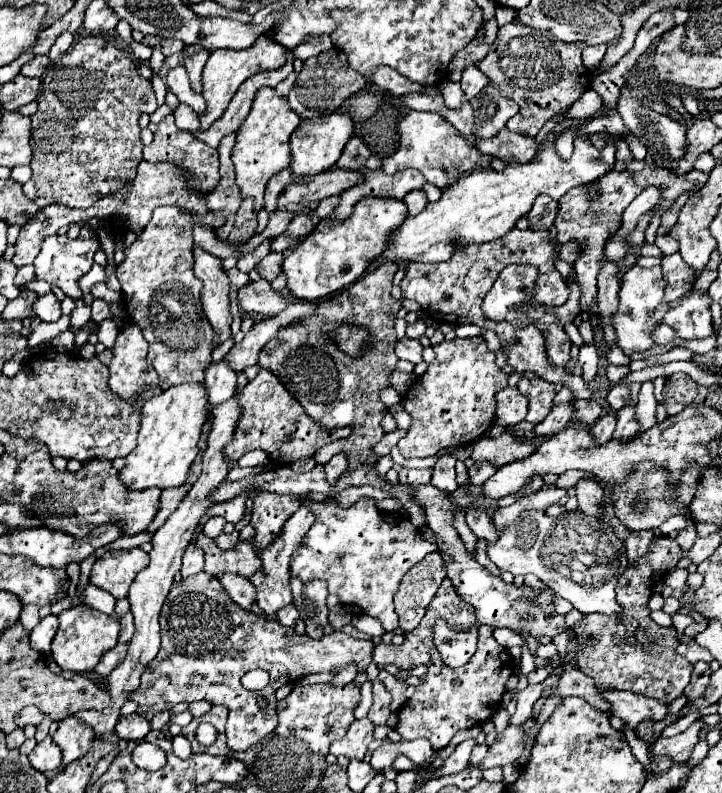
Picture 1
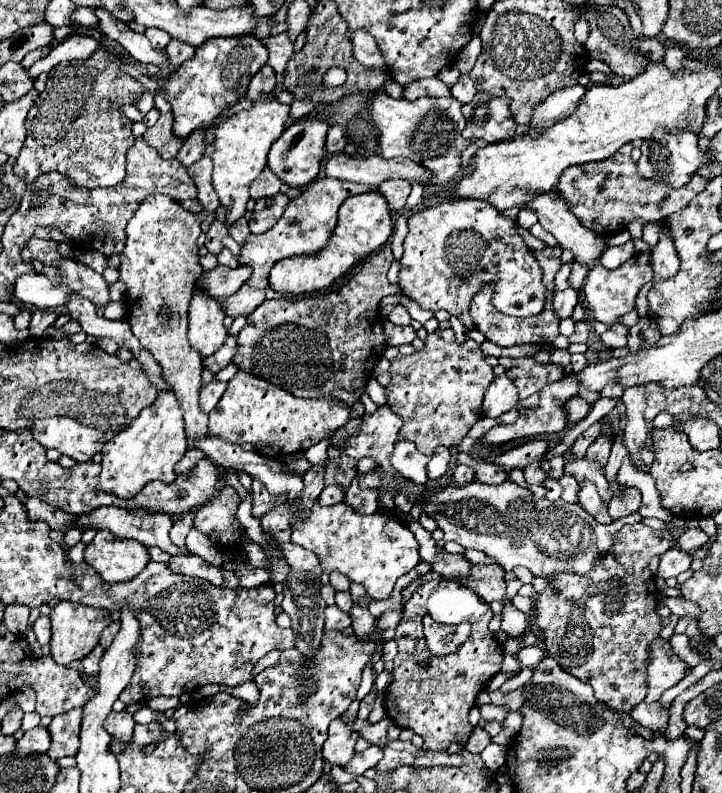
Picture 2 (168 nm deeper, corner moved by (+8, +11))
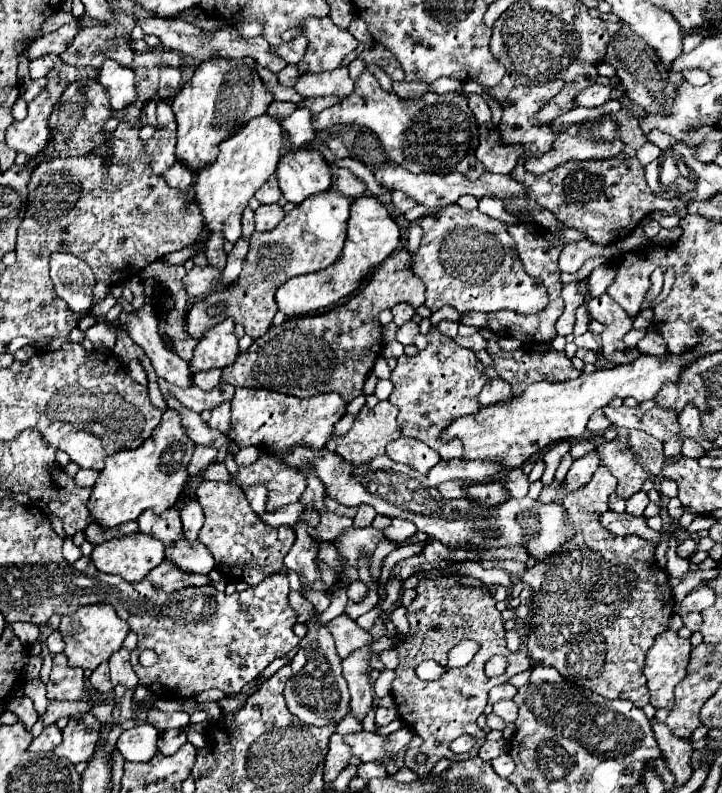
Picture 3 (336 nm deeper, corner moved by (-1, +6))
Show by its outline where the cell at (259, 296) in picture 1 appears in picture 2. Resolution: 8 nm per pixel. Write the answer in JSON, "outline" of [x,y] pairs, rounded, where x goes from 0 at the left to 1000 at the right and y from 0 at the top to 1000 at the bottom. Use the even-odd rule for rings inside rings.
{"outline":[[[302,334],[294,342],[283,342],[274,349],[271,362],[296,377],[310,377],[310,375],[324,372],[338,359],[338,354],[343,352],[343,342],[346,342],[346,337],[341,337],[341,334],[332,334],[327,339],[313,339],[307,334]]]}

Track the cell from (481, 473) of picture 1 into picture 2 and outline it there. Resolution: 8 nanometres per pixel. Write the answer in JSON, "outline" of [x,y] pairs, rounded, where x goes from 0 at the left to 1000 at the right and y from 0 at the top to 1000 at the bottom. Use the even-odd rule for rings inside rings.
{"outline":[[[634,586],[626,596],[626,607],[634,609],[634,612],[645,612],[645,609],[654,609],[657,607],[657,594],[648,589],[648,586]]]}

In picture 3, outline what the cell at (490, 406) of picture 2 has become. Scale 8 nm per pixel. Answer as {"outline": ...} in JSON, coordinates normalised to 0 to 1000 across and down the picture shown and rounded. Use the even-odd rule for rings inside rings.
{"outline":[[[686,477],[680,479],[663,497],[663,507],[666,512],[680,512],[680,509],[691,509],[691,507],[705,507],[711,502],[708,487],[702,487],[702,482],[697,482],[697,477]]]}

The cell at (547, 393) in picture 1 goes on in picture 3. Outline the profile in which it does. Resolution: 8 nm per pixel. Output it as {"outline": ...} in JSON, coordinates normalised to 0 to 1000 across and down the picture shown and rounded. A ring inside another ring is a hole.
{"outline":[[[677,429],[675,444],[680,446],[680,451],[683,451],[683,456],[686,456],[686,467],[691,469],[691,474],[708,484],[711,497],[724,497],[724,489],[730,489],[733,484],[749,482],[749,479],[777,482],[777,479],[799,477],[799,474],[805,472],[802,467],[796,467],[796,462],[794,462],[791,454],[783,449],[783,444],[771,444],[771,441],[730,444],[730,441],[719,439],[719,441],[711,441],[711,444],[697,444],[697,441],[688,436],[686,429]]]}

